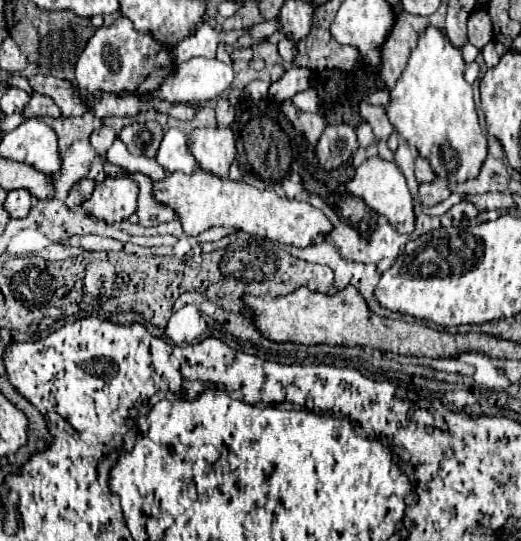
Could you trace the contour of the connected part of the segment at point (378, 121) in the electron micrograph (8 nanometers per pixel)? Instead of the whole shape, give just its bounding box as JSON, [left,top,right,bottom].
[358,101,392,141]

